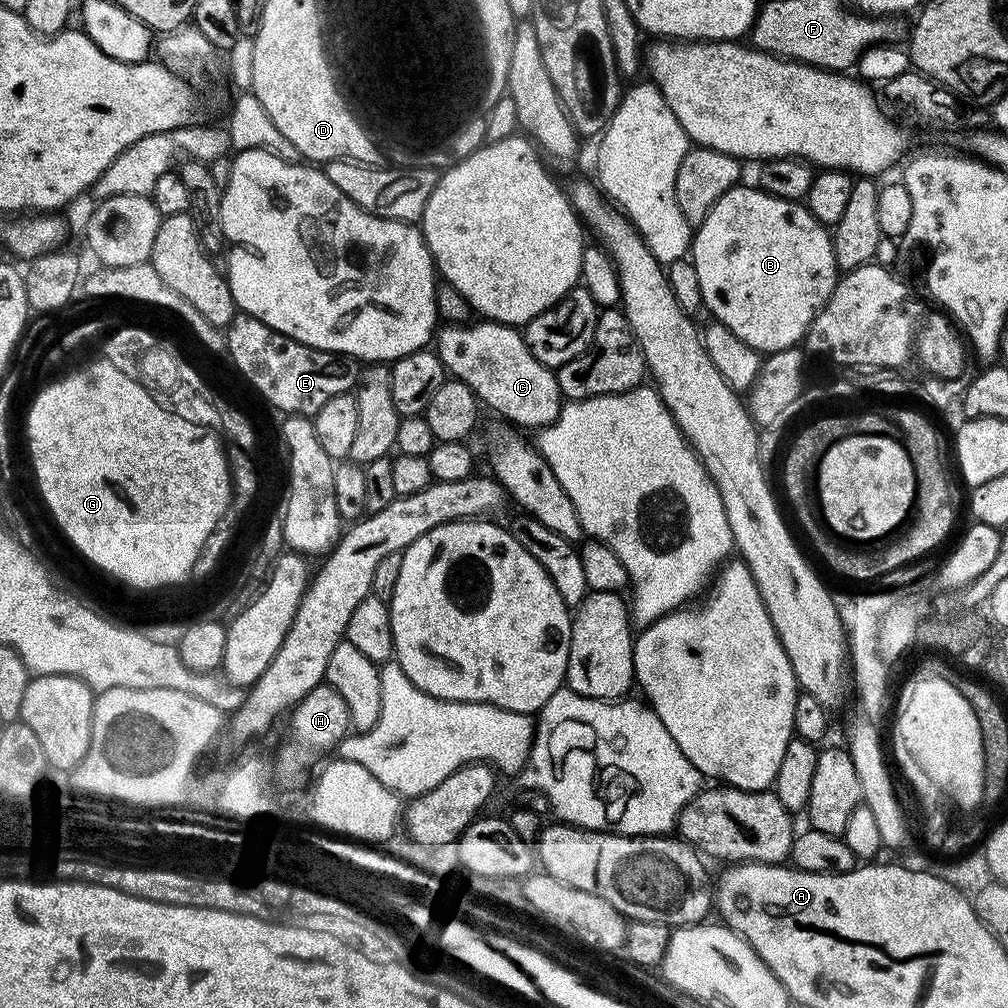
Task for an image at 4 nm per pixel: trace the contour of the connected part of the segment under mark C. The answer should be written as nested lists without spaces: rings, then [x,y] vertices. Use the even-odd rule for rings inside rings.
[[[469,322],[441,327],[434,336],[434,351],[444,363],[449,377],[462,381],[492,412],[509,420],[517,429],[548,427],[558,418],[562,407],[556,372],[542,366],[526,346],[515,327],[495,322]]]

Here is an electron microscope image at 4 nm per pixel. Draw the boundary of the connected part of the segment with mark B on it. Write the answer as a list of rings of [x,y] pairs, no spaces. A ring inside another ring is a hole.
[[[758,186],[744,187],[732,188],[726,194],[722,194],[722,198],[718,198],[718,202],[714,202],[710,214],[706,214],[704,221],[695,229],[690,259],[694,270],[698,270],[698,283],[702,285],[702,298],[704,299],[703,307],[709,308],[716,315],[713,317],[719,323],[727,326],[734,334],[738,334],[738,338],[742,338],[742,342],[746,342],[746,346],[750,346],[754,351],[761,354],[771,354],[787,348],[795,348],[807,337],[808,327],[814,322],[816,315],[826,306],[830,294],[834,294],[836,289],[838,279],[836,251],[832,245],[832,232],[816,220],[814,214],[803,203],[772,196],[768,192],[763,192]]]

